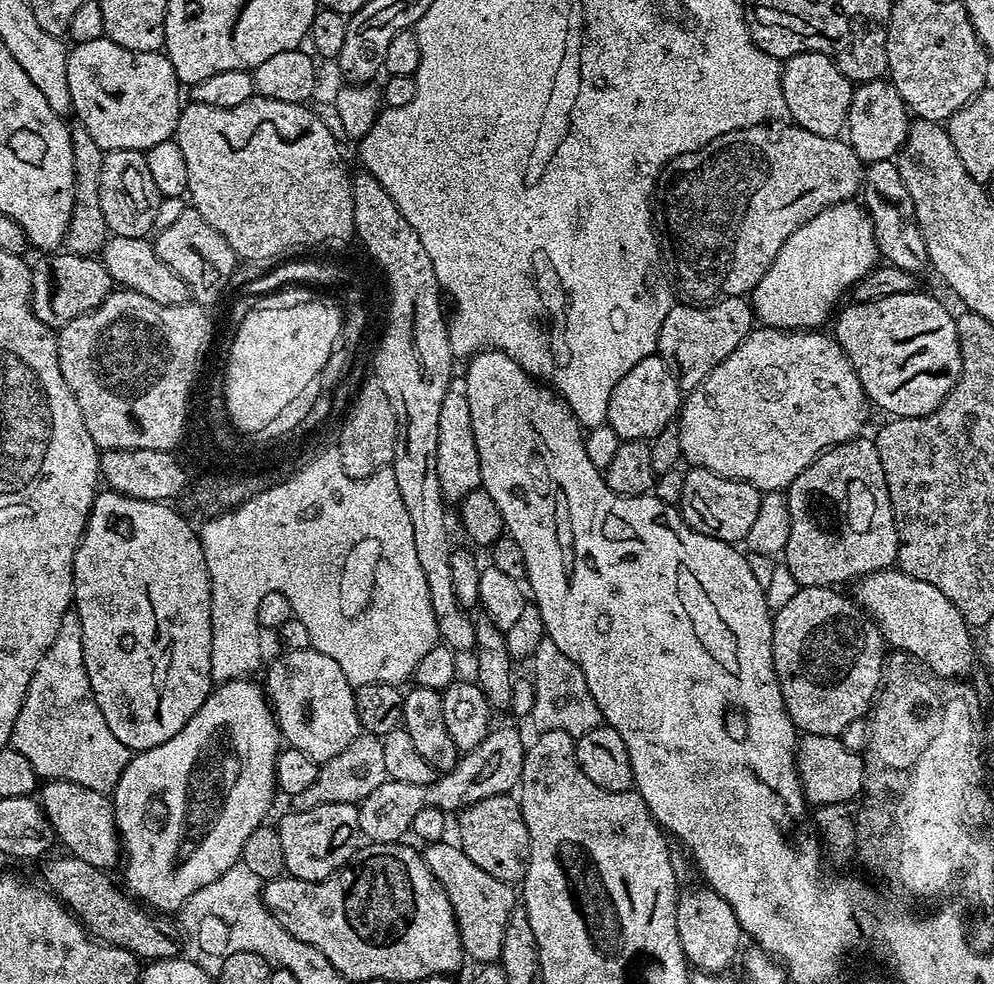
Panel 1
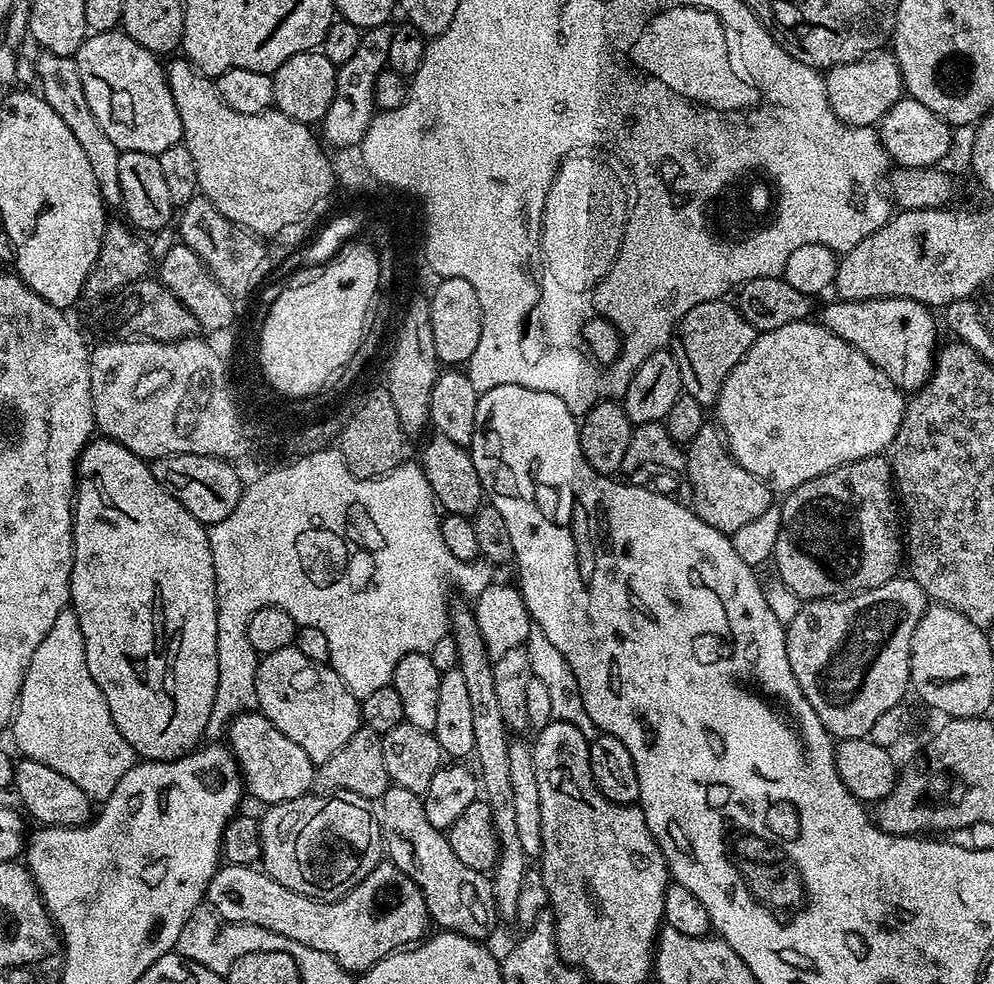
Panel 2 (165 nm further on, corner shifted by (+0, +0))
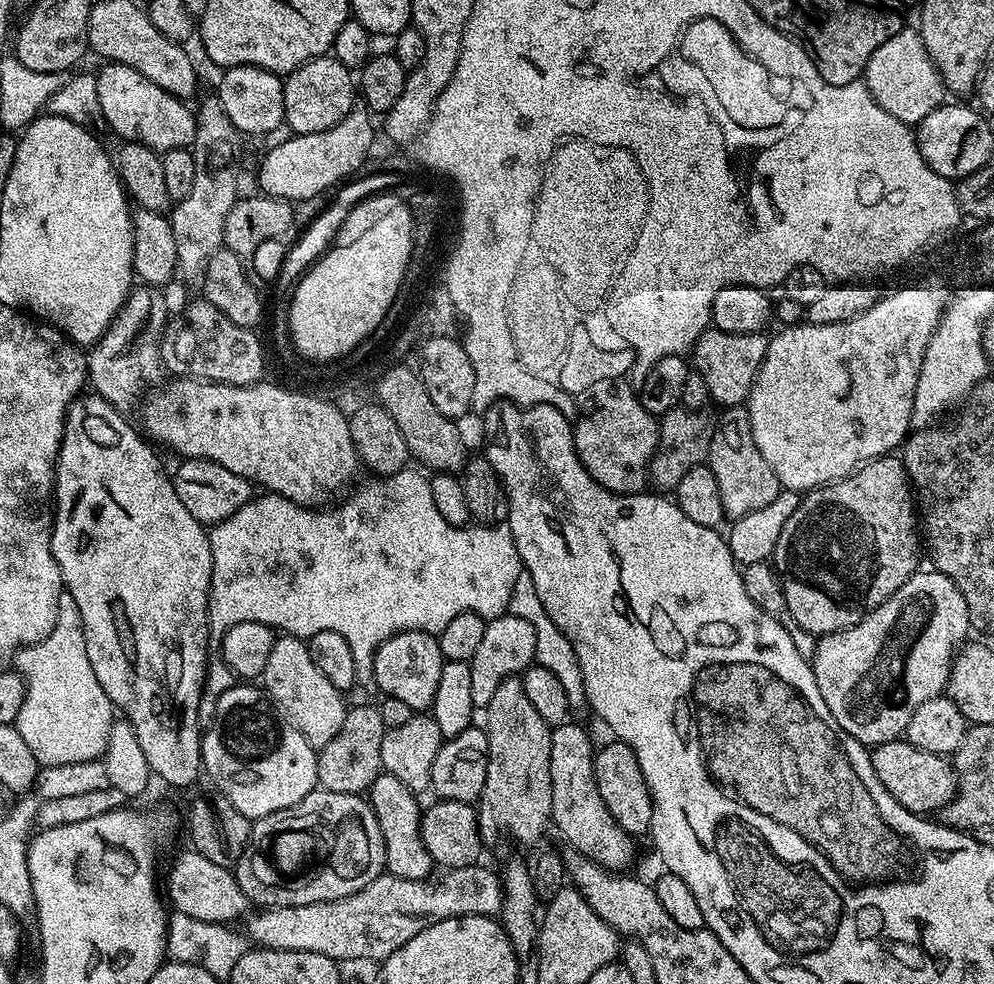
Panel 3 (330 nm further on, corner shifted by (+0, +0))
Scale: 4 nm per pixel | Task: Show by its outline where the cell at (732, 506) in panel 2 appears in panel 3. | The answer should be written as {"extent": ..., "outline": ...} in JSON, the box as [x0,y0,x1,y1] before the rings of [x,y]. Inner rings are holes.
{"extent":[706,407,782,521],"outline":[[[747,407],[724,408],[721,413],[720,420],[718,416],[715,421],[716,429],[706,463],[714,474],[714,482],[718,482],[725,517],[733,521],[746,514],[754,514],[754,510],[762,510],[762,506],[770,506],[782,489],[774,470],[770,470],[770,462],[766,462],[766,458],[762,458],[762,450],[754,446]]]}

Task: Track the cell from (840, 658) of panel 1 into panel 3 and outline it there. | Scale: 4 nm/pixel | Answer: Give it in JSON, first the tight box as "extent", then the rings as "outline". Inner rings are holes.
{"extent":[810,571,969,746],"outline":[[[916,571],[898,590],[894,590],[894,594],[890,594],[890,598],[886,598],[886,602],[882,602],[882,606],[869,612],[854,626],[831,632],[816,641],[810,663],[818,690],[822,690],[822,699],[826,706],[830,706],[830,714],[838,718],[838,726],[865,746],[885,744],[904,736],[910,718],[914,718],[914,710],[947,689],[952,662],[958,649],[969,639],[968,610],[962,590],[958,590],[946,574],[924,571]]]}

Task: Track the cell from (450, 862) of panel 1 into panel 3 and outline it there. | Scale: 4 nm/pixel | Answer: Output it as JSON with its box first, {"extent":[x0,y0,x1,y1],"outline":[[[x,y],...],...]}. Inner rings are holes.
{"extent":[370,774,434,880],"outline":[[[387,774],[380,775],[370,789],[370,803],[384,835],[384,863],[387,871],[402,878],[426,880],[433,875],[434,865],[420,837],[422,804],[416,800],[419,800],[417,793],[402,786],[398,778]]]}

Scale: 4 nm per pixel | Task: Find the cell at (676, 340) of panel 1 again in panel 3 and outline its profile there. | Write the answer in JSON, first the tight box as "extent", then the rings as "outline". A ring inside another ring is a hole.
{"extent":[690,327,769,408],"outline":[[[709,327],[698,337],[691,349],[690,360],[694,370],[702,374],[715,403],[720,403],[724,408],[735,408],[747,401],[752,383],[756,381],[758,370],[766,358],[768,341],[769,337],[764,332],[726,334],[714,327]]]}

